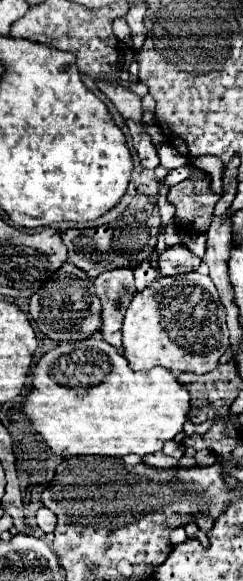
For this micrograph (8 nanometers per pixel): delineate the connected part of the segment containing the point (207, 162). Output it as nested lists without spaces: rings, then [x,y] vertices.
[[[200,155],[196,159],[192,159],[192,165],[202,169],[204,173],[212,175],[211,189],[214,193],[222,195],[222,171],[224,171],[224,163],[222,159],[214,157],[214,155]]]

